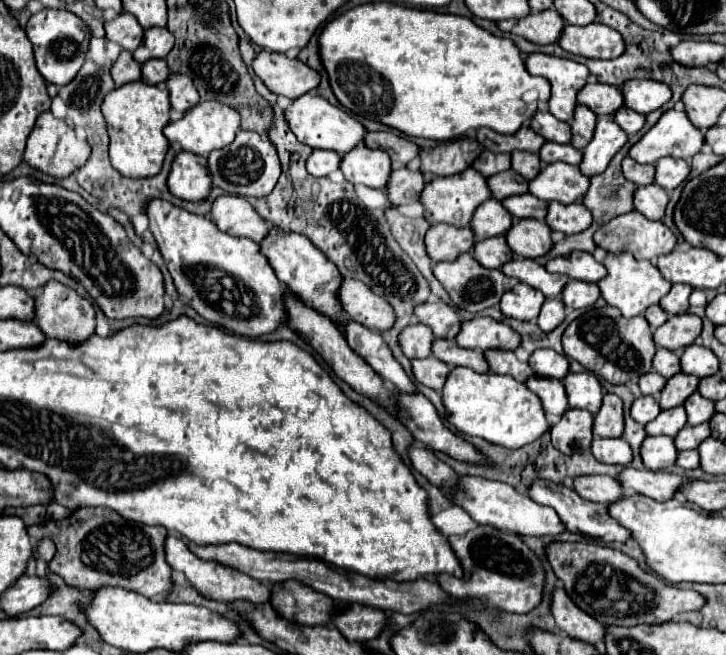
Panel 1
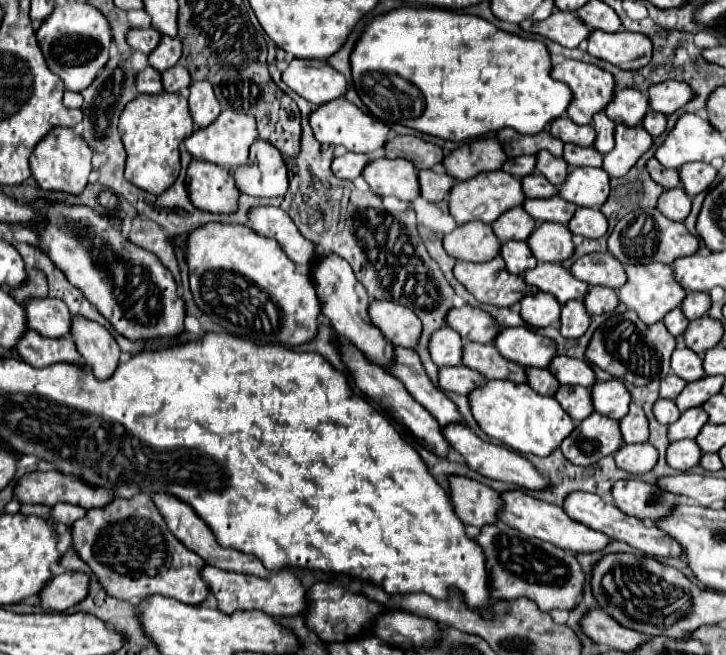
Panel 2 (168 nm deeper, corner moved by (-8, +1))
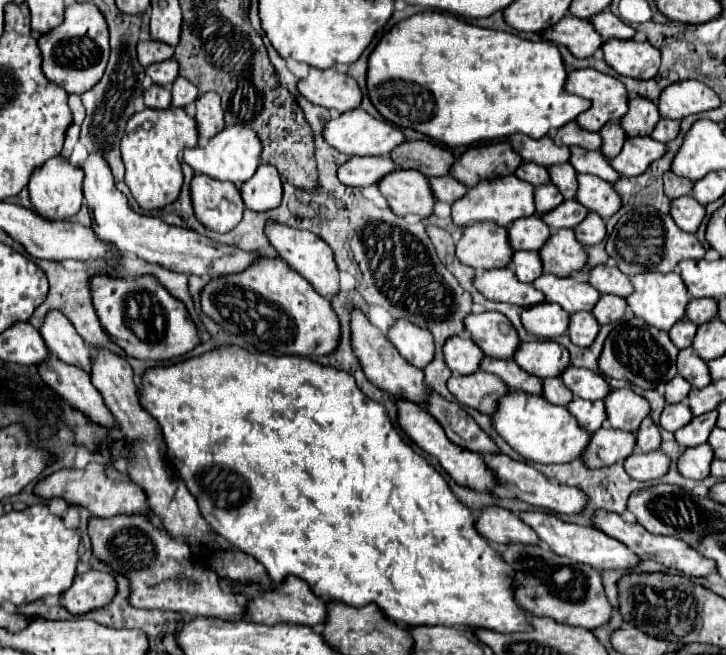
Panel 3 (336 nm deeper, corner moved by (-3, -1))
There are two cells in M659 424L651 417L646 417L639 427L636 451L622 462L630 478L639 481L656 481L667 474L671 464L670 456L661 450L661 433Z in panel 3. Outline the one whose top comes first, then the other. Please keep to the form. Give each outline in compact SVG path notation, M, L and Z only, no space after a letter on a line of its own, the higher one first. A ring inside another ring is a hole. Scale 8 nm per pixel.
M646 417L639 427L636 449L640 453L654 453L654 450L661 448L661 433L659 424L654 423L651 417Z
M661 449L654 450L654 453L640 453L636 450L622 464L624 464L627 474L630 474L630 478L655 482L667 474L671 458Z

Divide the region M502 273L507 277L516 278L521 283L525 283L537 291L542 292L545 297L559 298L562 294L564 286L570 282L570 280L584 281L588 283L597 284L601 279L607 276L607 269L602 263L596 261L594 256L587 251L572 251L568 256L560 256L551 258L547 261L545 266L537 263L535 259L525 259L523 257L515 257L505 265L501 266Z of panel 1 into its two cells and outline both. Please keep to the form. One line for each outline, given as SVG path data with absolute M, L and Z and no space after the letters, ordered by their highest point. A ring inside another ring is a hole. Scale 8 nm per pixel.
M572 251L568 256L551 258L545 268L550 273L560 273L571 280L597 284L607 276L607 269L587 251Z
M515 257L501 266L502 273L507 277L516 278L545 297L559 298L564 286L570 282L570 277L560 273L550 273L545 266L537 263L535 259Z

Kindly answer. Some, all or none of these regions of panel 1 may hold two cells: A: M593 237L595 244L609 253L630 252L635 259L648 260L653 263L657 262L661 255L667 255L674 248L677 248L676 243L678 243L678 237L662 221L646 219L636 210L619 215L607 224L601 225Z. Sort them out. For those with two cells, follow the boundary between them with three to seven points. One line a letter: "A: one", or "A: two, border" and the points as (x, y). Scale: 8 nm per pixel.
A: one

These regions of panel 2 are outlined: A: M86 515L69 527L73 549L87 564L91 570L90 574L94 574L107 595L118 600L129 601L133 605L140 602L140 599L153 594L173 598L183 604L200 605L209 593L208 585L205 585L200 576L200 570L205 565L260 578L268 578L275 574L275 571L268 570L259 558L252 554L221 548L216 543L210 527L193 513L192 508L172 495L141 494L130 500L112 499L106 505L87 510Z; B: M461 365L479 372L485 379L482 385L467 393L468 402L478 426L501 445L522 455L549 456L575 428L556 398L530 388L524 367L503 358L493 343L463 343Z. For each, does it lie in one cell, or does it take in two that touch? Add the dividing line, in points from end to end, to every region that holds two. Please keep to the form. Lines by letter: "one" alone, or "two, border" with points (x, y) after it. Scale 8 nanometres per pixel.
A: two, border (151, 495), (151, 500), (159, 510), (168, 529), (205, 564)
B: two, border (485, 379), (508, 379), (510, 381), (526, 383)

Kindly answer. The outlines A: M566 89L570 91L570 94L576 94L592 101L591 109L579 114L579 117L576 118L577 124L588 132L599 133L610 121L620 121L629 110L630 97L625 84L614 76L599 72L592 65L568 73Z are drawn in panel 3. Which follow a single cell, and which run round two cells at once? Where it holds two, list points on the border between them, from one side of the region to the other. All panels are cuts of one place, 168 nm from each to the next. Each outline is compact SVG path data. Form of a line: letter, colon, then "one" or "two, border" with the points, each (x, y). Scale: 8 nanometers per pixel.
A: one

